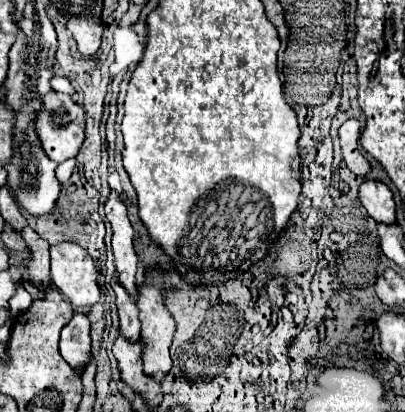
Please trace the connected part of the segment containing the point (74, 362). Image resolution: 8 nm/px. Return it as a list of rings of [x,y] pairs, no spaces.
[[[74,313],[60,337],[60,355],[72,369],[84,369],[90,361],[90,321],[82,313]]]

